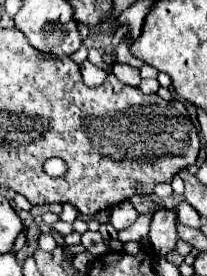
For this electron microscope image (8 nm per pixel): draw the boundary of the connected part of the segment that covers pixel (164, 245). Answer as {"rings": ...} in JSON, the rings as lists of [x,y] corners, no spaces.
{"rings":[[[160,209],[154,213],[150,225],[150,241],[156,255],[166,257],[176,249],[178,231],[176,231],[176,213],[174,209]]]}

